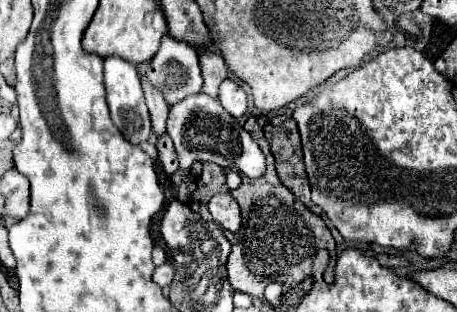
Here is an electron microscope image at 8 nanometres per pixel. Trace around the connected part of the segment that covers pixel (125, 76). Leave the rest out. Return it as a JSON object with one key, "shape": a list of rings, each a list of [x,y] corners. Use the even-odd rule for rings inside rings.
{"shape":[[[106,57],[104,59],[104,85],[106,85],[106,97],[108,97],[110,117],[112,117],[114,125],[122,131],[122,135],[130,143],[136,145],[140,141],[146,141],[150,135],[150,115],[148,115],[148,107],[144,103],[136,67],[130,65],[128,61],[122,61],[122,57]]]}

